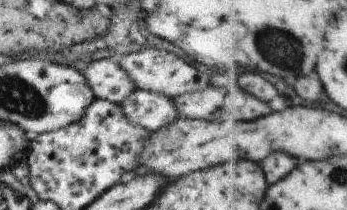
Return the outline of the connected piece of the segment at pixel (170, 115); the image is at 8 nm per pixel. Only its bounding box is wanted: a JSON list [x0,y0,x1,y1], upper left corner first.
[118,89,178,133]

